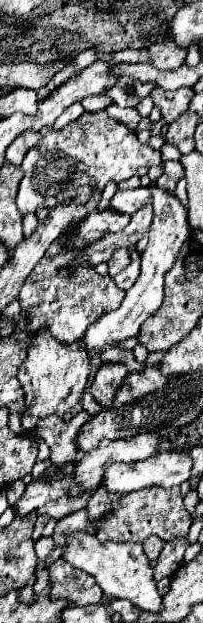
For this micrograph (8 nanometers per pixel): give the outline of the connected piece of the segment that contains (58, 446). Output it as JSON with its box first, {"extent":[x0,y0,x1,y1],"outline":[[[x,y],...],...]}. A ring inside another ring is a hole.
{"extent":[36,410,89,467],"outline":[[[82,410],[68,424],[54,414],[39,420],[36,426],[42,427],[39,434],[44,437],[50,448],[49,458],[54,465],[61,467],[67,462],[76,460],[76,435],[89,417],[88,413]]]}

